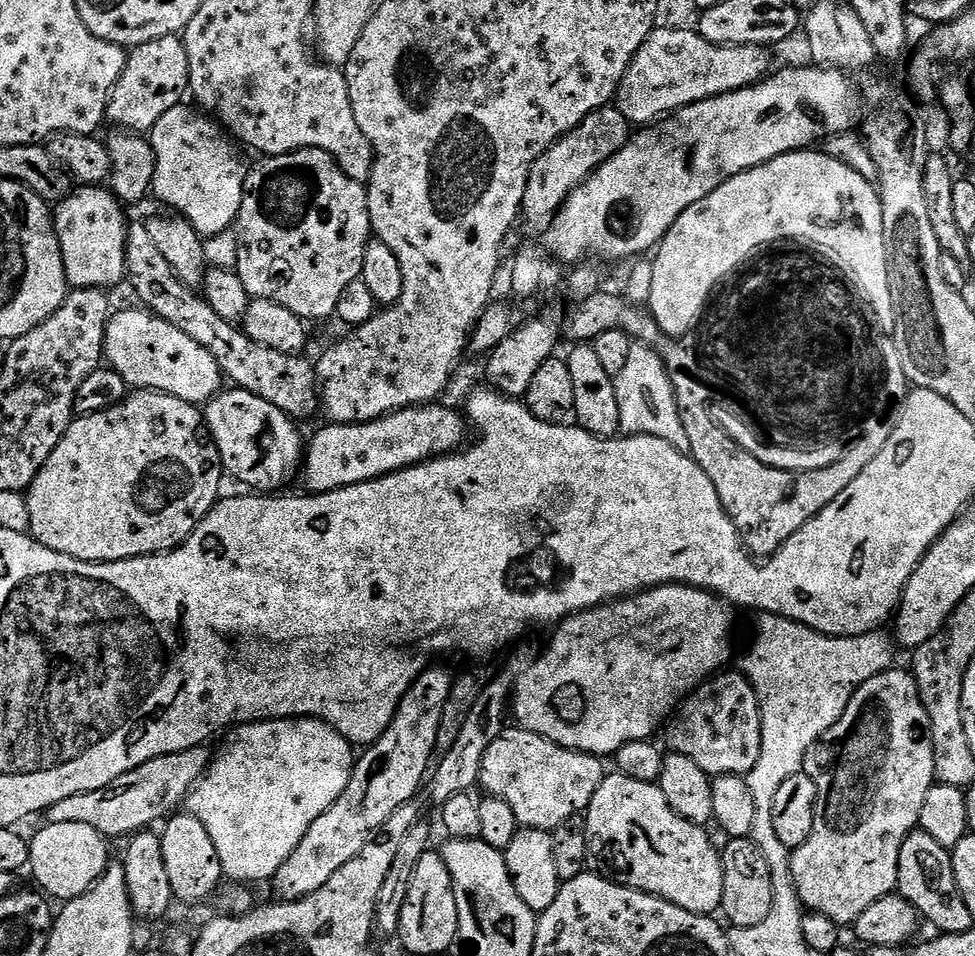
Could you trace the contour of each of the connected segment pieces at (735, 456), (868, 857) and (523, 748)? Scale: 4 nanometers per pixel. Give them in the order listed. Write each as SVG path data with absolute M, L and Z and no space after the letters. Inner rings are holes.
M666 335L660 337L658 354L664 361L669 379L675 392L683 429L688 434L690 441L689 455L714 482L714 490L718 490L718 498L724 507L724 513L732 519L734 526L740 531L740 537L745 548L756 558L770 558L785 542L806 522L810 522L822 510L826 510L824 504L824 472L815 472L811 476L804 476L800 480L800 504L780 504L786 490L788 490L788 476L769 472L760 467L756 460L745 456L732 441L725 436L724 430L718 428L711 417L706 416L704 402L708 402L708 392L696 384L695 374L692 374L691 366L686 357L689 355L689 345L680 338L670 339Z
M893 666L888 671L867 680L850 698L842 718L825 736L820 737L804 759L803 772L814 778L814 786L818 786L818 802L814 814L814 830L810 838L798 849L792 852L792 869L794 870L794 886L798 886L796 897L808 912L816 912L841 926L855 925L857 918L882 898L893 895L897 891L898 882L898 854L902 850L902 842L912 832L917 831L922 814L922 802L926 802L926 794L931 790L935 781L934 774L934 746L930 734L930 714L926 714L926 706L922 706L922 698L918 694L918 682L911 671L904 672L899 666Z
M508 726L500 737L486 750L481 764L479 787L485 788L489 797L506 802L510 810L514 810L514 818L520 828L537 828L543 832L551 832L553 828L562 826L570 818L587 813L590 802L594 798L594 790L604 781L605 761L589 752L576 752L572 748L563 748L530 730L519 726Z

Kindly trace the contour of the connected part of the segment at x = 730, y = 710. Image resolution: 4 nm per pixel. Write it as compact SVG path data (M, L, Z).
M724 670L695 688L667 721L668 752L686 754L709 778L747 777L762 754L760 703L752 683L739 671Z

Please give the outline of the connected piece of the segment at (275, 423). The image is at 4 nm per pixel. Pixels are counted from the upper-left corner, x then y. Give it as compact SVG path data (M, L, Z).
M232 386L227 390L221 390L203 405L204 423L208 426L208 434L216 444L218 454L224 463L224 471L232 476L240 484L245 484L245 489L255 490L260 494L276 494L284 488L292 479L299 477L306 455L305 437L300 437L297 421L287 416L278 406L270 406L266 398L258 398L258 394L250 394L246 390Z

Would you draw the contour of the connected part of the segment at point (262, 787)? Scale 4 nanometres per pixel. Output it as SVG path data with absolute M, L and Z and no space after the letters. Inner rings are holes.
M311 718L258 720L250 724L239 725L235 732L236 737L225 746L224 753L221 756L219 753L213 759L212 763L208 765L208 773L192 789L186 801L186 808L191 816L198 818L198 822L202 822L202 826L206 826L206 834L210 834L210 838L214 842L214 850L218 850L222 870L229 881L232 879L240 880L236 882L248 882L244 880L268 882L271 881L272 875L280 869L282 862L286 862L286 858L290 858L290 854L294 854L294 850L300 845L302 838L306 838L306 830L310 830L310 826L314 826L314 822L318 822L318 818L322 818L322 814L326 814L326 810L330 810L330 806L334 806L334 802L338 802L338 798L342 798L342 790L346 790L346 786L352 777L354 767L352 751L354 748L341 732L336 732L322 720Z

